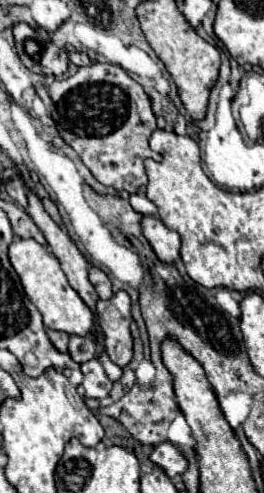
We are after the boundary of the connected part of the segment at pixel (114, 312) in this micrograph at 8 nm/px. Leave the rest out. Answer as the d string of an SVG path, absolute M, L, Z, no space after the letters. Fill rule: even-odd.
M125 290L115 292L109 300L97 300L97 322L105 340L105 352L121 368L133 358L129 308L129 296Z

